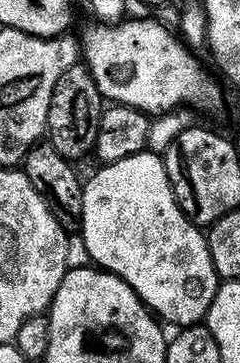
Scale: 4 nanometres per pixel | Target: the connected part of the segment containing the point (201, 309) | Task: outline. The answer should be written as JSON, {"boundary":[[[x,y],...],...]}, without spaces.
{"boundary":[[[143,151],[128,155],[128,159],[98,167],[90,178],[85,178],[82,187],[81,233],[82,245],[87,255],[94,260],[91,262],[97,268],[114,273],[121,281],[129,283],[143,305],[163,322],[171,321],[174,327],[185,327],[197,325],[205,318],[218,290],[220,278],[208,251],[206,233],[188,220],[176,203],[165,160],[159,154]]]}

